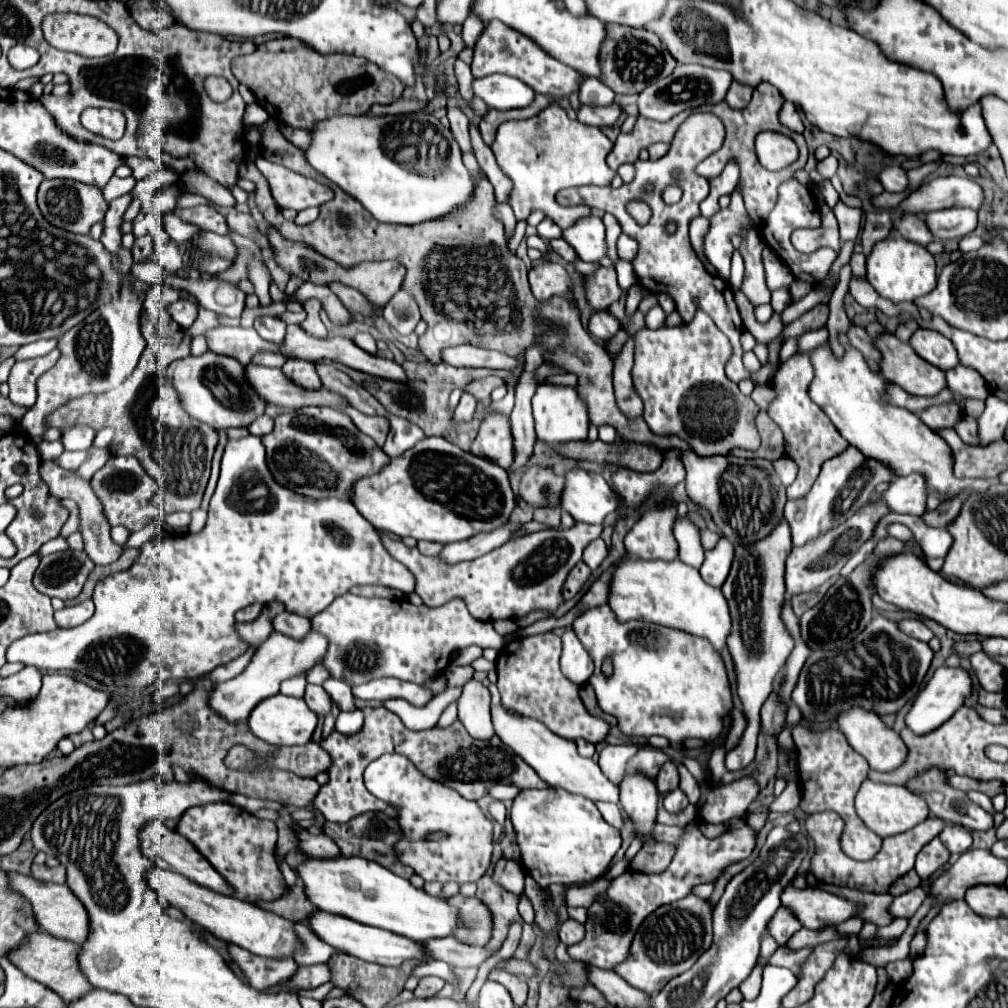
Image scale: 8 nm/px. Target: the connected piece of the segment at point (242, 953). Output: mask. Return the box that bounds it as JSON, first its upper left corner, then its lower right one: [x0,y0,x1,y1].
[227,943,297,991]

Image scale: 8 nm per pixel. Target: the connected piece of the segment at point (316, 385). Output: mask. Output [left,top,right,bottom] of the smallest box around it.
[281,359,321,391]

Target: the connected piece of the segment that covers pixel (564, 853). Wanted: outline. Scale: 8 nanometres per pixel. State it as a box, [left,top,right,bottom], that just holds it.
[511,789,621,885]

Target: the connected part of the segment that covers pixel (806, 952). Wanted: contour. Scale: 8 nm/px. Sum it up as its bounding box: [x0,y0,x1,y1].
[767,947,813,977]

